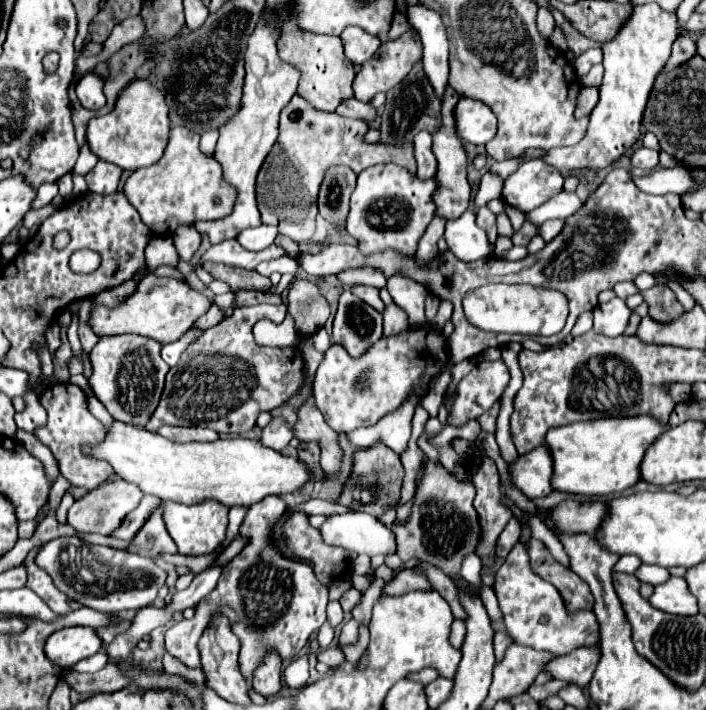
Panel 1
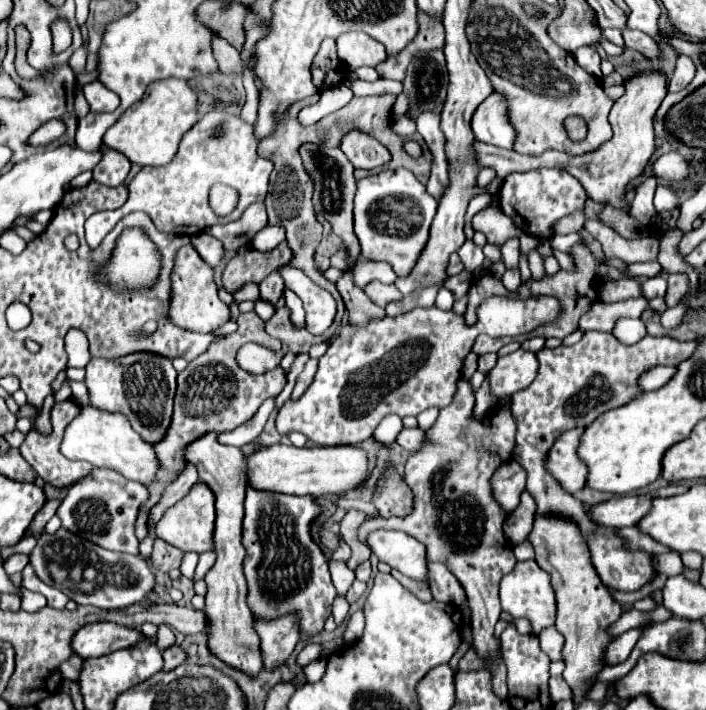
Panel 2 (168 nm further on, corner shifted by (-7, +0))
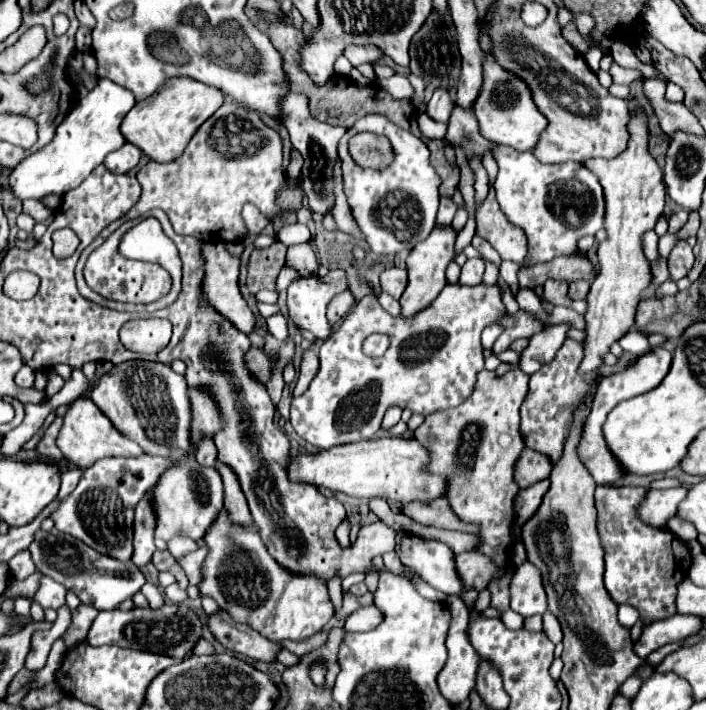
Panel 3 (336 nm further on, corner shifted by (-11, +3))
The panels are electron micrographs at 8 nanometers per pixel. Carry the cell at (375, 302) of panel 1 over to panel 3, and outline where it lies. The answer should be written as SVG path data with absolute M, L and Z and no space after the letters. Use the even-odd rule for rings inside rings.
M390 267L380 273L380 289L390 293L394 299L400 299L404 287L406 287L406 269Z

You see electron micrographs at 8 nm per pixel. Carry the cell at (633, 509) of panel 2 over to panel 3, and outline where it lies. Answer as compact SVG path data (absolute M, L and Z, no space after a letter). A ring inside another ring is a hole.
M684 487L650 489L638 509L640 521L644 521L646 525L652 525L652 527L666 527L668 519L676 515L676 507L686 497L686 493L688 491Z

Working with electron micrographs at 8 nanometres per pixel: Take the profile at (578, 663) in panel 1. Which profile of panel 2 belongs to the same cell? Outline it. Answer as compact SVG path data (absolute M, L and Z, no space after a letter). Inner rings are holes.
M636 628L636 630L628 630L628 632L620 634L618 638L614 638L614 642L606 648L604 662L606 662L608 666L614 666L614 664L624 662L624 660L630 656L632 648L636 646L636 642L640 640L640 636L642 636L642 630Z

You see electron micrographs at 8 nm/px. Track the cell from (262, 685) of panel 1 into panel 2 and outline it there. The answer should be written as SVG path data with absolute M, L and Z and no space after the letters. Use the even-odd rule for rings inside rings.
M294 612L274 620L254 620L254 630L260 638L260 650L268 656L268 664L264 664L264 668L274 670L290 658L300 642L300 616Z

